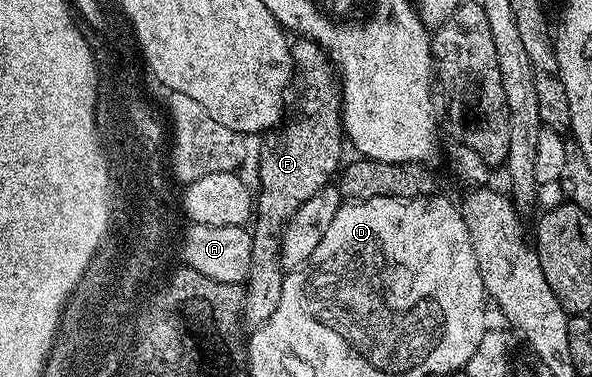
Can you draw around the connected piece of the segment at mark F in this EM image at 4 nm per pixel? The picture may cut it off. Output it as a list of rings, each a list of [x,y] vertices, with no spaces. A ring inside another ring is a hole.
[[[298,39],[292,45],[293,62],[296,79],[301,79],[301,113],[293,121],[264,133],[261,144],[261,157],[257,160],[257,180],[261,189],[255,192],[255,219],[251,224],[253,233],[253,249],[251,250],[251,270],[249,279],[245,281],[245,311],[243,320],[246,325],[258,326],[264,324],[271,314],[275,314],[275,306],[279,306],[279,294],[283,294],[283,282],[286,273],[281,267],[281,233],[285,224],[315,194],[320,188],[326,187],[329,180],[338,175],[341,160],[341,140],[343,144],[343,129],[341,127],[341,86],[335,71],[335,65],[324,49],[313,40]]]

